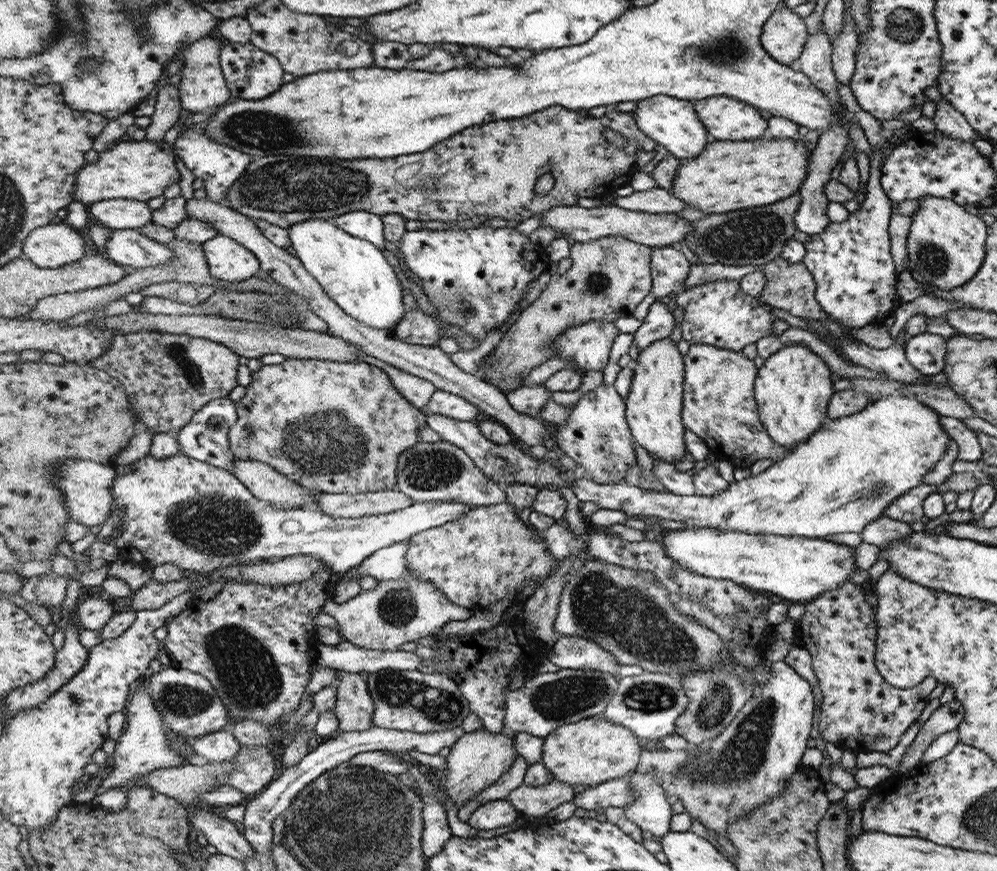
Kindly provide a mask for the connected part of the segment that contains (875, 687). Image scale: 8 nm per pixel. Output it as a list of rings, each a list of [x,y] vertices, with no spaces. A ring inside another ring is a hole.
[[[845,582],[842,586],[835,588],[834,590],[829,590],[827,593],[822,593],[818,598],[814,600],[810,600],[807,602],[804,614],[802,615],[801,620],[795,623],[795,637],[798,638],[799,644],[798,646],[804,647],[811,654],[811,665],[815,675],[817,676],[817,680],[819,682],[820,690],[824,696],[824,700],[822,703],[822,709],[819,714],[819,718],[817,721],[818,733],[820,737],[823,738],[828,743],[834,743],[838,748],[844,750],[851,750],[856,755],[858,753],[864,752],[888,752],[894,748],[898,742],[900,742],[900,737],[912,724],[914,724],[917,718],[922,714],[922,710],[926,704],[929,703],[930,693],[940,682],[935,678],[928,677],[925,678],[922,682],[919,682],[918,685],[913,686],[909,689],[900,689],[896,686],[892,685],[880,674],[880,670],[878,666],[876,666],[875,662],[875,653],[877,650],[878,640],[876,639],[876,623],[874,622],[874,610],[872,610],[872,606],[866,602],[866,596],[864,596],[865,592],[860,590],[860,583],[852,584],[852,582]]]

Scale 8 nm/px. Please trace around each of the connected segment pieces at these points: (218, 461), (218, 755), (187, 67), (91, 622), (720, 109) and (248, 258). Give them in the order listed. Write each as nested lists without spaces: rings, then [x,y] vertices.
[[[223,398],[208,402],[179,432],[180,452],[190,458],[200,459],[200,462],[210,463],[212,466],[231,472],[235,455],[230,447],[230,430],[238,418],[238,410],[234,401]]]
[[[224,728],[212,734],[197,736],[189,740],[194,752],[200,754],[209,763],[232,761],[240,750],[241,744],[232,730]]]
[[[211,37],[192,43],[182,54],[183,77],[180,80],[180,100],[181,108],[188,110],[191,114],[202,112],[212,106],[223,105],[230,98],[231,90],[227,89],[227,82],[224,80],[221,66],[220,48],[222,44]]]
[[[102,597],[86,599],[78,606],[78,612],[76,612],[77,623],[81,628],[100,632],[115,616],[116,612],[111,601]]]
[[[708,97],[695,101],[695,111],[704,118],[708,134],[716,140],[754,140],[767,130],[760,110],[730,97]]]
[[[217,234],[202,245],[209,273],[218,280],[240,282],[260,272],[256,255],[233,238]]]

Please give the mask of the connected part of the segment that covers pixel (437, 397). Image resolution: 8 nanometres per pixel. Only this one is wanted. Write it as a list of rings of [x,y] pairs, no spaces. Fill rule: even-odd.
[[[440,389],[434,391],[425,410],[432,414],[441,414],[468,422],[474,420],[479,414],[475,404],[468,402],[458,394]]]

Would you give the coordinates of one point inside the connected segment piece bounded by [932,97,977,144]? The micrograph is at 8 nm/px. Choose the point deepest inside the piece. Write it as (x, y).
(948, 121)

